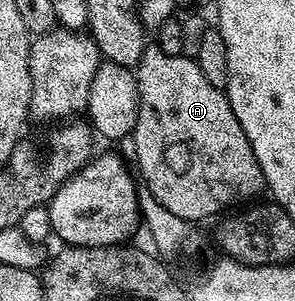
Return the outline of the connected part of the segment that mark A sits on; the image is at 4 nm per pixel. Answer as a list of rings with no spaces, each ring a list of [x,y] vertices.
[[[149,44],[135,70],[140,106],[136,128],[131,135],[136,146],[133,158],[147,181],[144,182],[146,189],[172,215],[188,222],[203,220],[264,191],[262,169],[255,159],[246,133],[231,111],[229,98],[207,80],[196,59],[185,55],[167,56],[156,44]]]

